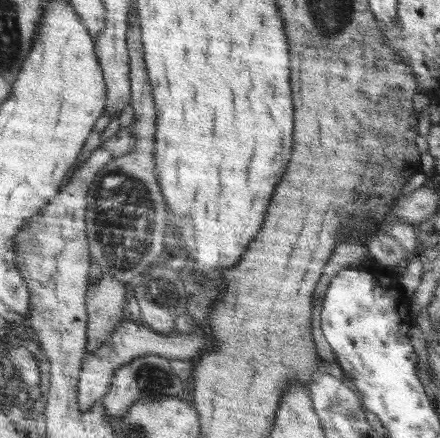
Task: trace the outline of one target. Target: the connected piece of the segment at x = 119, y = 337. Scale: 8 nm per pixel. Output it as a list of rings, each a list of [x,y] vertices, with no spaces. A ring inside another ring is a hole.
[[[129,317],[123,318],[113,334],[106,340],[106,343],[99,350],[94,350],[94,352],[86,355],[81,379],[78,380],[78,406],[80,406],[80,412],[88,412],[94,406],[94,402],[100,400],[108,392],[116,368],[120,368],[124,363],[146,354],[154,354],[170,360],[188,359],[194,361],[198,357],[198,353],[204,352],[210,344],[212,344],[210,336],[201,328],[189,334],[161,334],[153,331],[145,324],[136,324]]]

